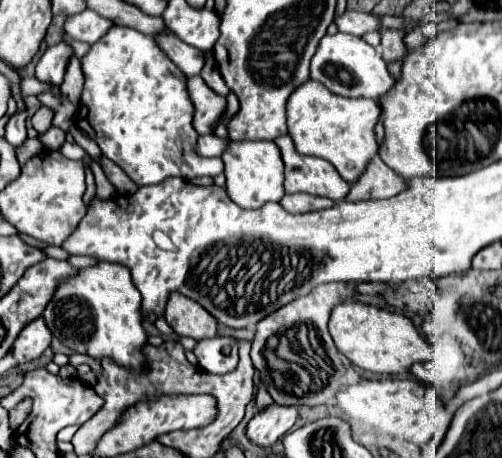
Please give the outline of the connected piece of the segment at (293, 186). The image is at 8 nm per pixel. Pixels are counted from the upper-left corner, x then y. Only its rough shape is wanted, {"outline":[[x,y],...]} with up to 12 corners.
{"outline":[[290,136],[274,140],[284,160],[286,194],[340,202],[350,184],[318,156],[296,152]]}

